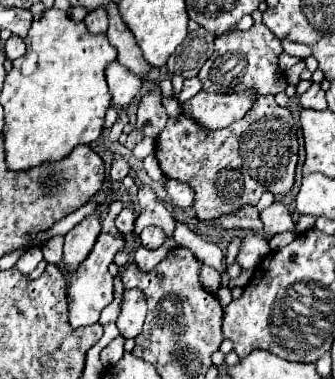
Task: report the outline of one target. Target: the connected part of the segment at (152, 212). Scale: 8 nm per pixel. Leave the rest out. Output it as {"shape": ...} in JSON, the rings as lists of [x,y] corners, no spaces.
{"shape":[[[140,186],[140,192],[138,192],[138,202],[140,202],[140,216],[136,218],[136,228],[134,228],[134,234],[138,236],[146,226],[154,224],[154,226],[160,226],[166,234],[166,238],[170,238],[174,234],[174,228],[176,228],[176,220],[174,216],[158,202],[154,190],[150,186]]]}

